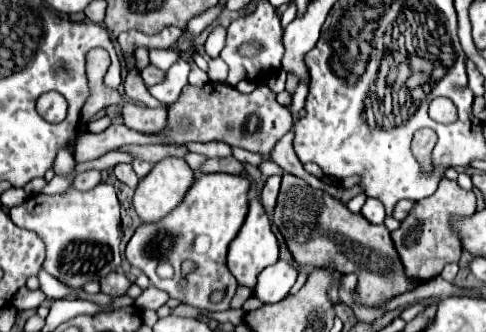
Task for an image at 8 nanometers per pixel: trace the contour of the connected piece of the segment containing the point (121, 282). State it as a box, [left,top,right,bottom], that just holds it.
[101,272,129,296]

